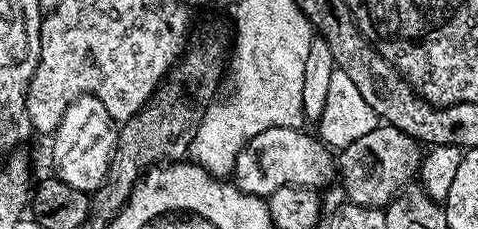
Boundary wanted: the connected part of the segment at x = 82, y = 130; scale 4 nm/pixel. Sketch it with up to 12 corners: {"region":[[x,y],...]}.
{"region":[[99,97],[71,101],[51,136],[56,178],[97,191],[117,144]]}

